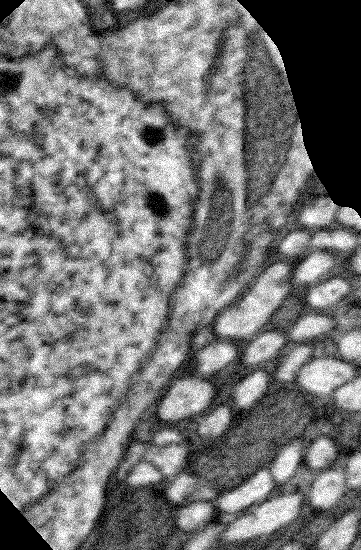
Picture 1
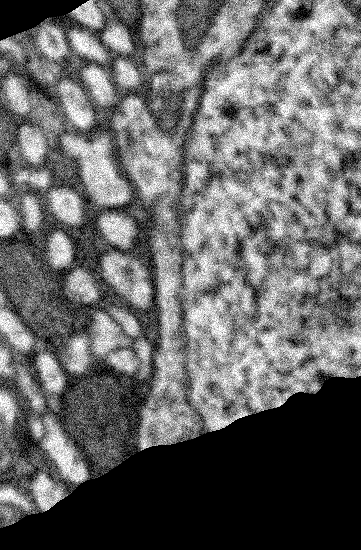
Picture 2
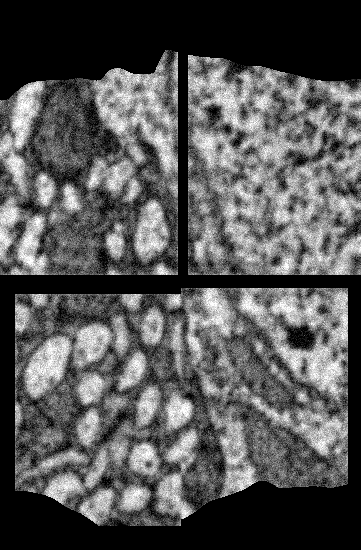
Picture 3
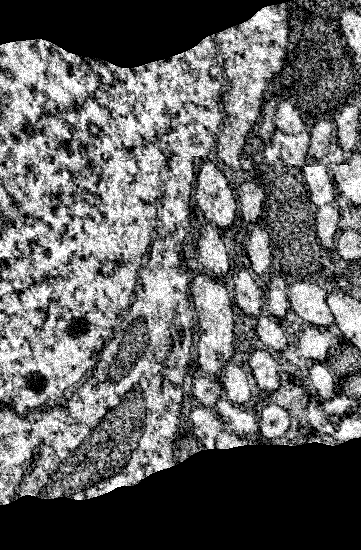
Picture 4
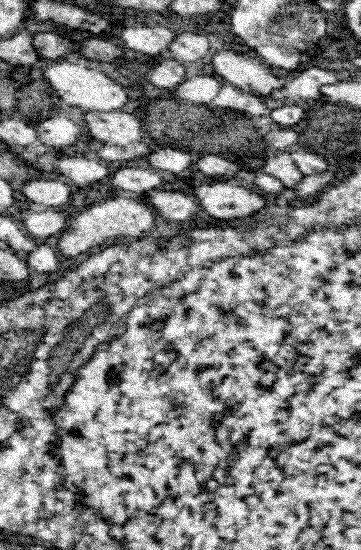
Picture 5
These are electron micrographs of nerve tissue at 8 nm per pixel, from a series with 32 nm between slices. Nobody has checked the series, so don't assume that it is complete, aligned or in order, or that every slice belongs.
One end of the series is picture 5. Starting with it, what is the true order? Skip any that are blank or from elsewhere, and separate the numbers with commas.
5, 3, 1, 4, 2

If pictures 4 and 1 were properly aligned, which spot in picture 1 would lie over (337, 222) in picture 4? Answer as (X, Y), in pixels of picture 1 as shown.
(295, 467)

